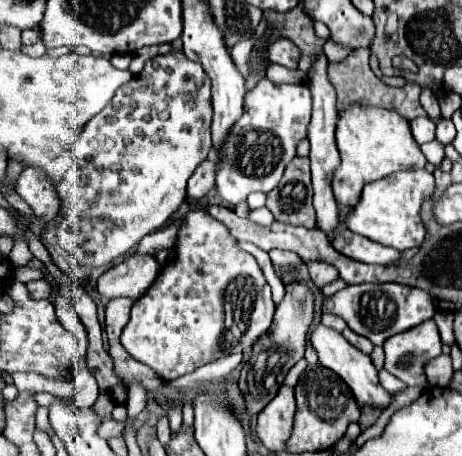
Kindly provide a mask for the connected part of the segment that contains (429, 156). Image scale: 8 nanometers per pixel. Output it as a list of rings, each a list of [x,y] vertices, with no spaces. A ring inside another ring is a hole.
[[[432,140],[432,142],[428,142],[428,144],[420,146],[420,148],[422,148],[426,160],[428,160],[432,166],[438,166],[438,164],[442,162],[442,158],[444,158],[444,144],[442,144],[442,142]]]

